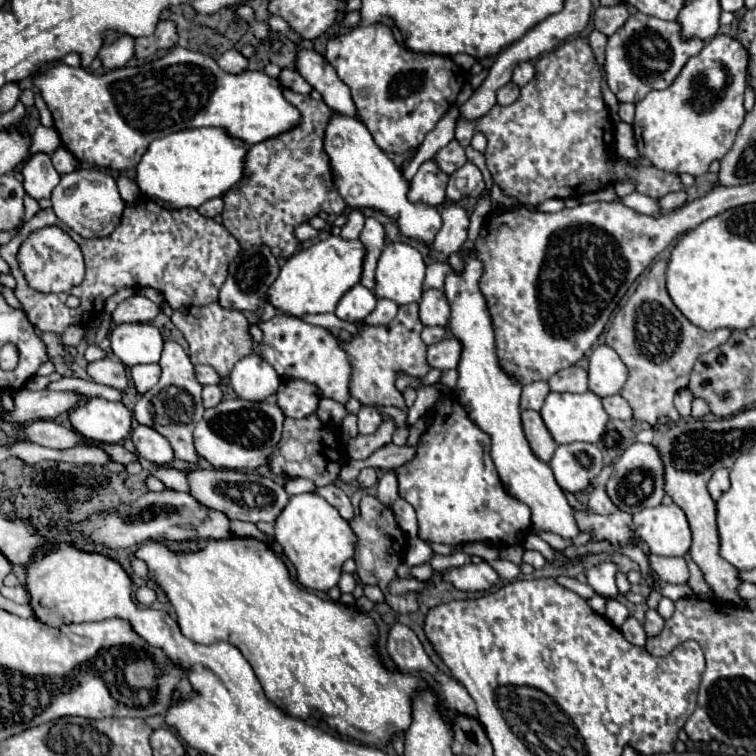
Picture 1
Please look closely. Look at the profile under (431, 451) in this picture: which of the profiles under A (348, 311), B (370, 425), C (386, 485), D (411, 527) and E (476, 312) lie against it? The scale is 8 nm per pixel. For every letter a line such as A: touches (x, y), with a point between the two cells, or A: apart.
A: apart
B: apart
C: touches (397, 483)
D: touches (414, 511)
E: touches (492, 460)

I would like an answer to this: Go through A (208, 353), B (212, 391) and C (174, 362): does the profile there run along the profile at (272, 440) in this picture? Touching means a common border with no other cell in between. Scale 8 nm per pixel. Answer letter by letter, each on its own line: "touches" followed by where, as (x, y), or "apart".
A: apart
B: touches (215, 405)
C: touches (193, 431)

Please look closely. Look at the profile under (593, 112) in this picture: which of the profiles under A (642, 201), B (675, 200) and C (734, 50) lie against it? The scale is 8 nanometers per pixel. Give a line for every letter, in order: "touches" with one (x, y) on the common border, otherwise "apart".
A: touches (646, 195)
B: touches (670, 192)
C: touches (657, 166)

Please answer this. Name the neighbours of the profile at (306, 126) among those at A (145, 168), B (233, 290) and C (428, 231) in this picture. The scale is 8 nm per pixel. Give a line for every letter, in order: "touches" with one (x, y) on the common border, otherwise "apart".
A: touches (241, 175)
B: touches (267, 246)
C: touches (330, 166)

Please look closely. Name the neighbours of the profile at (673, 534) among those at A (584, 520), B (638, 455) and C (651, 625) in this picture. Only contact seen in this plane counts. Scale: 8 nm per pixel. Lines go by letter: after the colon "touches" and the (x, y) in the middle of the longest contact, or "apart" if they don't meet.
A: touches (630, 526)
B: touches (645, 508)
C: apart

